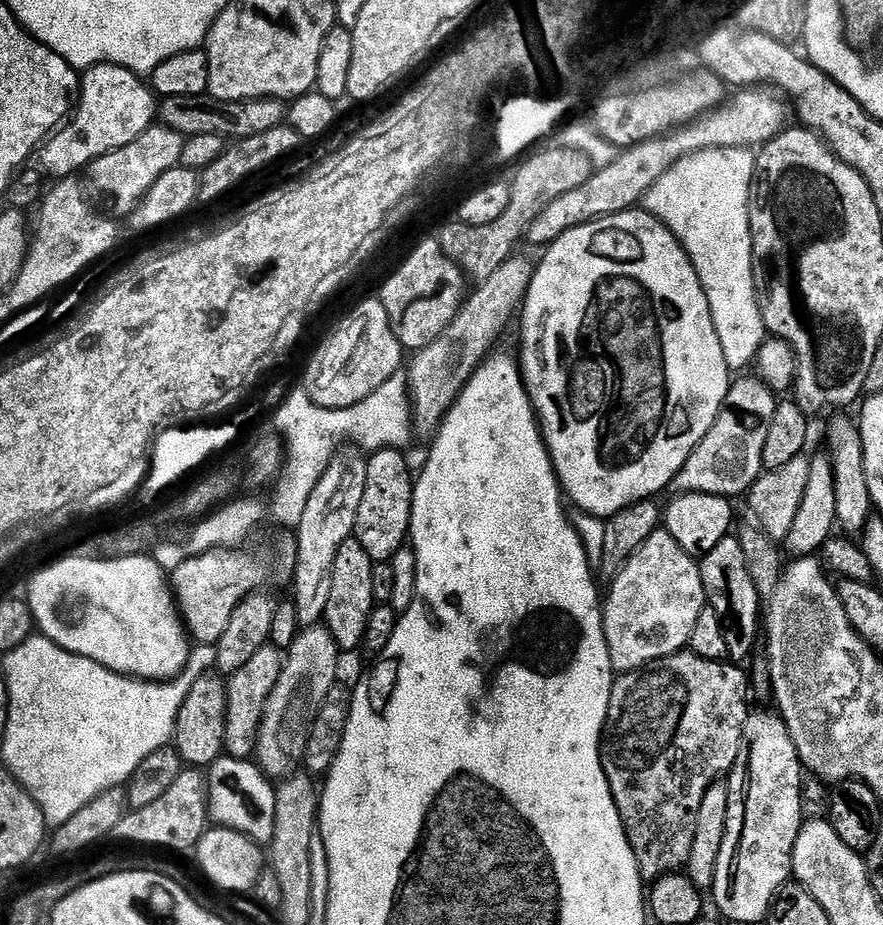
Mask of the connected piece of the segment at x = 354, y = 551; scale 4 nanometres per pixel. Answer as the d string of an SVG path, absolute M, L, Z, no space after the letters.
M354 538L342 542L342 547L338 549L338 558L334 558L334 570L330 578L330 602L326 602L322 624L345 653L363 645L366 622L376 604L374 585L370 582L373 563L370 554L362 550L362 542Z

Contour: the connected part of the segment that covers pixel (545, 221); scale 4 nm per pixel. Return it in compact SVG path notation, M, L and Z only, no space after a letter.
M748 86L737 92L740 92L737 96L729 95L723 104L718 105L711 112L704 113L703 116L696 117L689 124L681 124L679 128L673 128L671 132L666 132L663 136L655 136L653 140L644 140L641 144L635 144L632 148L623 149L617 159L606 166L605 169L593 171L592 177L586 182L582 182L582 186L574 186L574 190L554 198L554 202L550 202L546 206L546 210L542 210L534 218L531 226L528 227L527 243L547 246L558 238L562 238L562 234L566 234L586 222L635 209L643 201L644 196L650 190L650 186L654 186L654 182L666 170L670 170L670 166L674 166L682 158L686 158L690 154L701 152L702 150L710 150L711 148L746 148L756 150L763 145L769 144L779 132L784 131L789 123L788 112L790 116L790 104L775 87Z

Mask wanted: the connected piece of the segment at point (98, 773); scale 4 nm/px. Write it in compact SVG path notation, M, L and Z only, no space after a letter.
M43 634L33 635L32 639L25 644L7 653L3 660L2 674L8 680L8 721L6 722L6 734L2 737L2 744L4 744L2 764L11 772L12 777L36 799L45 821L52 826L74 818L74 814L78 814L78 810L82 810L82 806L89 804L95 796L102 794L106 789L123 785L131 780L132 775L138 770L138 766L142 766L142 762L146 762L146 758L150 758L150 754L154 754L160 748L169 747L170 741L176 735L178 710L182 706L186 694L190 694L190 686L206 671L205 665L192 662L179 676L167 682L153 682L134 676L122 676L119 672L112 672L98 662L87 660L85 656L76 656L74 653L66 651L65 648L58 647L54 641L49 640Z

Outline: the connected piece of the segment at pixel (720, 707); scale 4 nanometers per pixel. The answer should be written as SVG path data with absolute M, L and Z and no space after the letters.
M685 650L615 677L604 735L600 738L600 761L645 881L679 872L687 865L702 800L712 784L727 777L738 758L744 724L750 715L750 676L740 668L732 662L707 660Z

